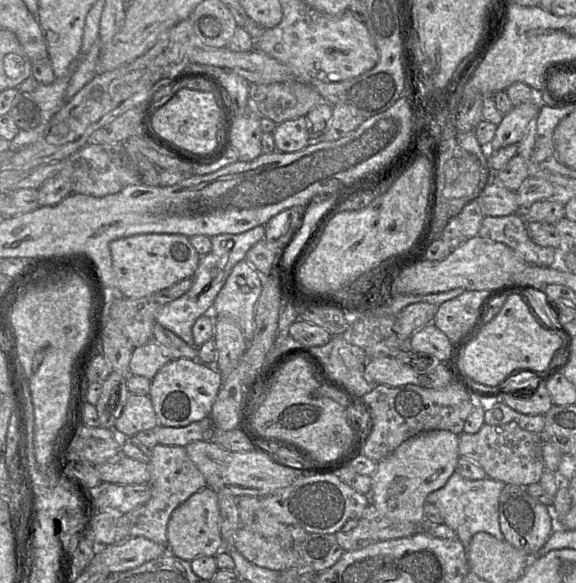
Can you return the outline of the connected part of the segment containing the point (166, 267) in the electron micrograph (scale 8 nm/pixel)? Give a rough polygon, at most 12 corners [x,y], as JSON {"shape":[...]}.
{"shape":[[138,234],[109,248],[130,299],[193,277],[201,258],[180,234]]}

